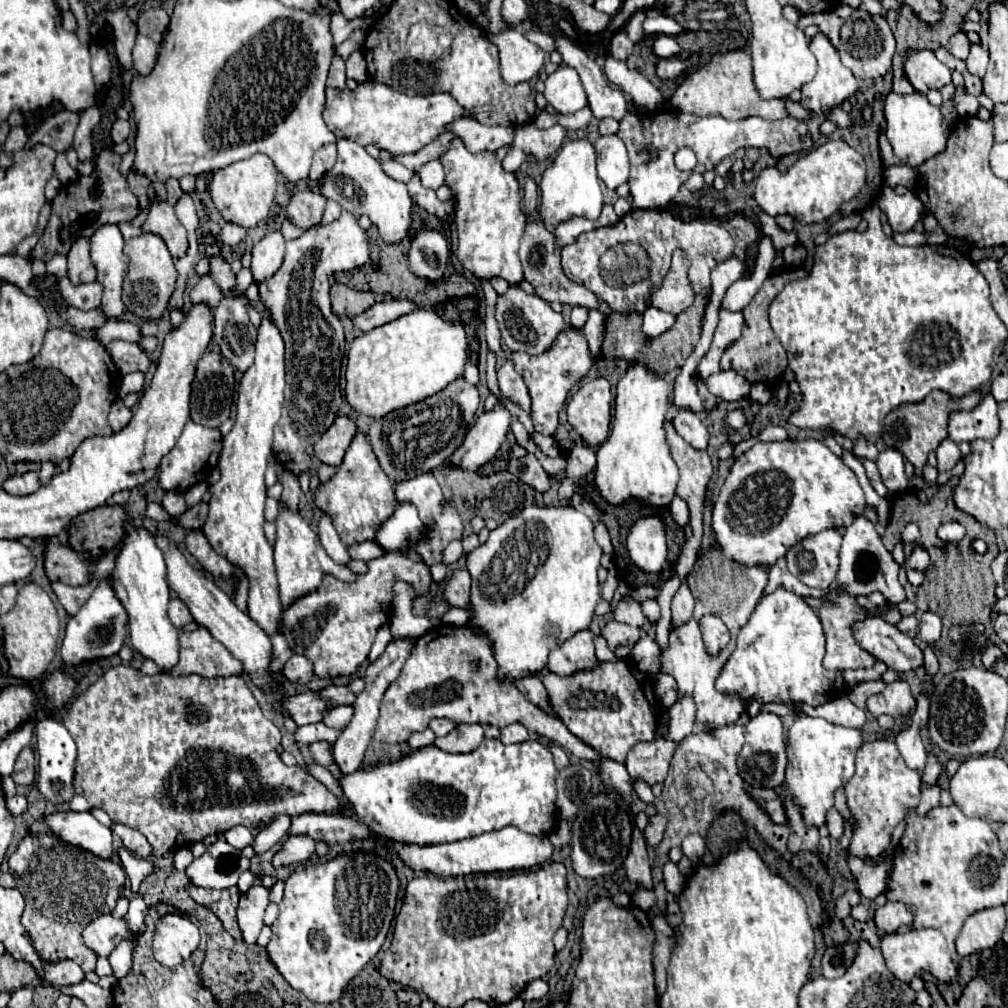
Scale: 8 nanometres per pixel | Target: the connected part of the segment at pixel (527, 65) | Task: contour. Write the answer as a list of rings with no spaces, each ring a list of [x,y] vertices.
[[[508,28],[500,36],[488,38],[500,50],[500,72],[508,84],[532,80],[544,68],[546,52],[528,42],[516,28]]]

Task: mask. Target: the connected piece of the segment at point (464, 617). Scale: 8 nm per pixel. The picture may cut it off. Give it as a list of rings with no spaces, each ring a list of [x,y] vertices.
[[[450,608],[446,614],[444,614],[444,622],[446,624],[454,624],[454,626],[464,626],[466,622],[470,622],[470,618],[472,618],[472,614],[468,612],[468,610],[464,610],[464,608]]]

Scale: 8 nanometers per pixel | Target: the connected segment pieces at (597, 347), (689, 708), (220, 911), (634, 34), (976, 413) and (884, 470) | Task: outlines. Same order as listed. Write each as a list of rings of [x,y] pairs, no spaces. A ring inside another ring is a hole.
[[[592,310],[590,312],[590,318],[588,322],[584,324],[584,328],[580,330],[588,342],[588,348],[590,348],[590,356],[594,360],[598,360],[602,356],[602,342],[604,342],[604,320],[606,316],[598,310]]]
[[[682,696],[670,710],[670,730],[666,738],[680,742],[684,736],[688,736],[694,730],[696,722],[696,704],[692,696]]]
[[[196,888],[200,892],[212,892],[212,912],[220,918],[220,922],[228,922],[228,934],[234,938],[242,938],[238,922],[236,922],[236,906],[240,892],[238,888],[228,888],[228,890],[204,890]]]
[[[638,12],[638,14],[634,14],[630,18],[630,22],[626,26],[626,32],[628,32],[628,36],[630,36],[632,42],[640,42],[642,40],[642,22],[644,22],[644,18],[646,18],[644,12]],[[636,16],[640,16],[640,18],[636,18]]]
[[[986,394],[982,402],[970,412],[952,412],[948,422],[948,438],[956,444],[972,442],[976,438],[992,440],[998,434],[1000,420],[996,414],[996,400],[992,394]]]
[[[882,448],[876,466],[880,470],[882,482],[890,492],[904,492],[908,488],[908,478],[904,474],[904,456],[896,448]]]

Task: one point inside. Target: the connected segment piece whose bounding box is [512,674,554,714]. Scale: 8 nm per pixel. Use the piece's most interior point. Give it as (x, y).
(531, 686)

